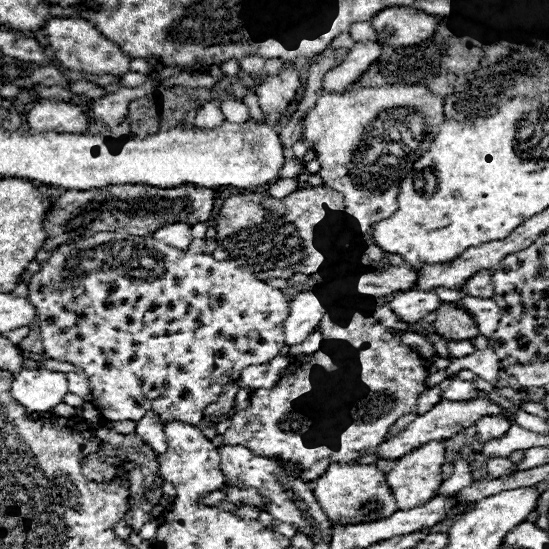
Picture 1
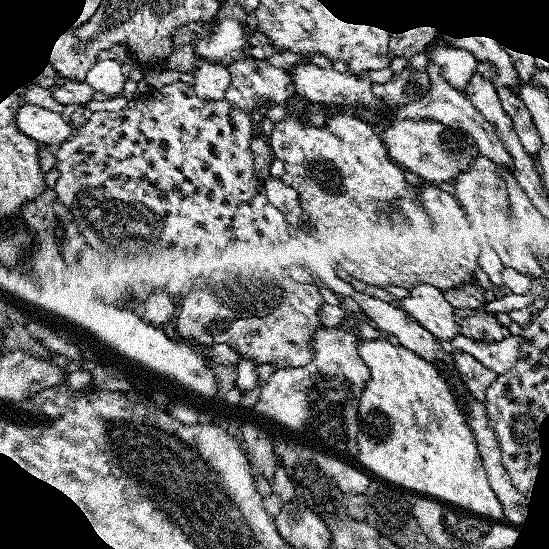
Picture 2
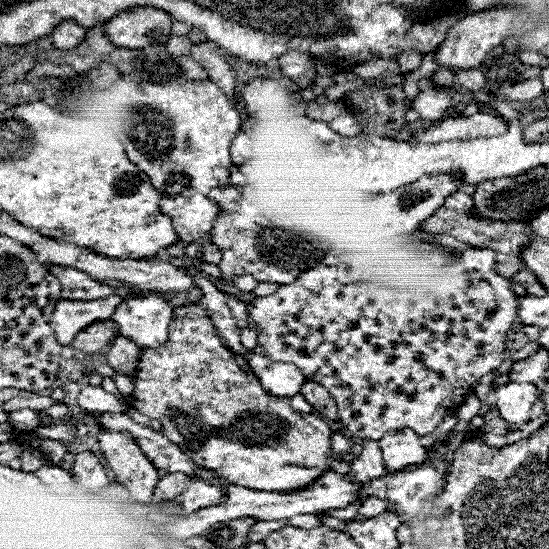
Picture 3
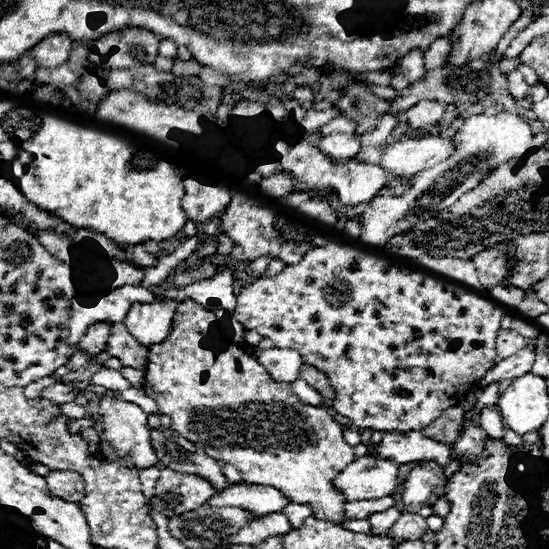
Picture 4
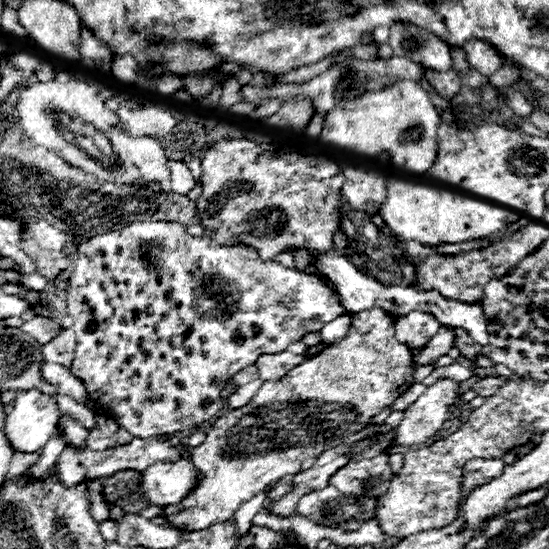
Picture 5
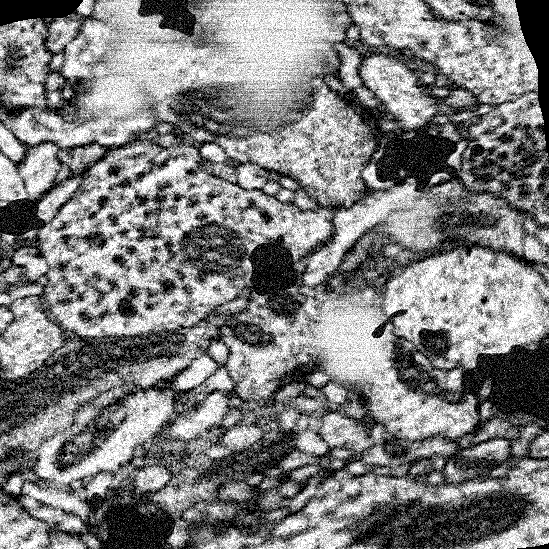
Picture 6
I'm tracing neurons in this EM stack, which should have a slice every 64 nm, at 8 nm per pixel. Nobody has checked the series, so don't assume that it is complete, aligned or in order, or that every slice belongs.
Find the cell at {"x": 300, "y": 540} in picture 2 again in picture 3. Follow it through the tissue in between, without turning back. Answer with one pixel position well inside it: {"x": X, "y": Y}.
{"x": 138, "y": 28}

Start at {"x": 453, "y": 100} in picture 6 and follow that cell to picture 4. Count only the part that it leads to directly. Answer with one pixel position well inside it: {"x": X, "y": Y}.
{"x": 59, "y": 394}

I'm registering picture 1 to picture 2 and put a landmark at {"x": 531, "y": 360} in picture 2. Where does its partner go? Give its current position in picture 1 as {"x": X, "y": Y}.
{"x": 511, "y": 327}

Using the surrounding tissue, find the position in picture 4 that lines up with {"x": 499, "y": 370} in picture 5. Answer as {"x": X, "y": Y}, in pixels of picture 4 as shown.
{"x": 56, "y": 376}

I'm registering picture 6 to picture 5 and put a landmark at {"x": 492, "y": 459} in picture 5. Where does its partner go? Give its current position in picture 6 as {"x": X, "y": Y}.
{"x": 463, "y": 24}

